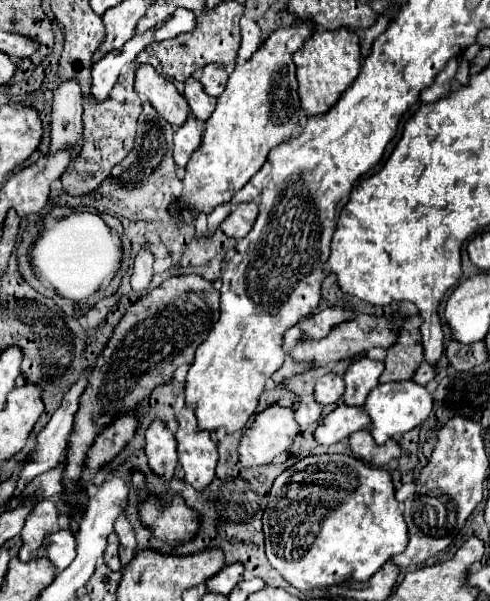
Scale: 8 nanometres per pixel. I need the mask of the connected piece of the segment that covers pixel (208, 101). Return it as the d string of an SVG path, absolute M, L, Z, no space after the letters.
M193 77L185 81L183 97L187 99L187 105L189 105L191 113L193 113L195 117L199 117L201 123L205 123L207 117L213 113L213 109L215 109L215 101L217 101L215 97L207 95L205 89L203 89L203 85L201 85L197 79L193 79Z

